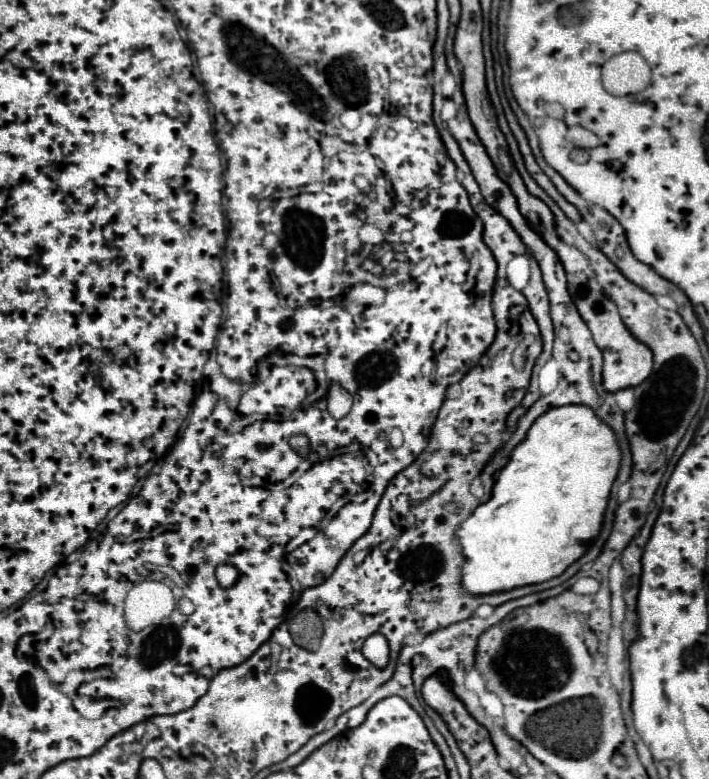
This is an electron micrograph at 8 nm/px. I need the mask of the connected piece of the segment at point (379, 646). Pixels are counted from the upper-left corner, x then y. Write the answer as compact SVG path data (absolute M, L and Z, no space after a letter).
M371 634L363 644L363 656L373 662L373 666L383 669L389 664L389 644L383 634Z

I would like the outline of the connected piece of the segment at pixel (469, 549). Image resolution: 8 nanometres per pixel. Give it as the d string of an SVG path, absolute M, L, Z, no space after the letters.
M557 406L537 418L525 440L511 454L509 464L495 474L493 496L481 504L457 530L465 564L461 584L469 594L493 594L561 576L579 560L599 536L611 486L619 474L623 454L617 436L589 406Z

